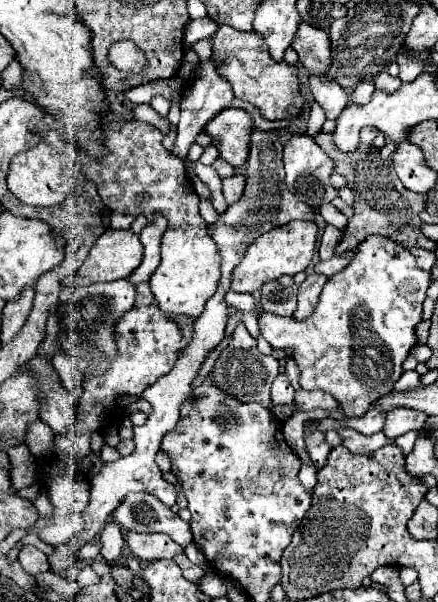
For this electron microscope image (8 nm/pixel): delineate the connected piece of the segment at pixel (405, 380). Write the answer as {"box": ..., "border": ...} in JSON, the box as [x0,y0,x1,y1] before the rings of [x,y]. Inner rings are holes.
{"box":[393,370,419,390],"border":[[[413,370],[413,372],[403,372],[393,388],[395,390],[405,390],[405,388],[417,388],[417,386],[419,386],[419,374]]]}

